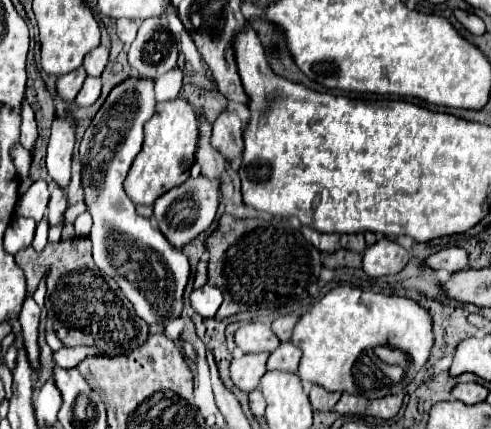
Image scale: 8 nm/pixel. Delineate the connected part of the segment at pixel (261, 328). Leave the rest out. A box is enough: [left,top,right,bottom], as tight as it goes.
[235,323,281,353]

